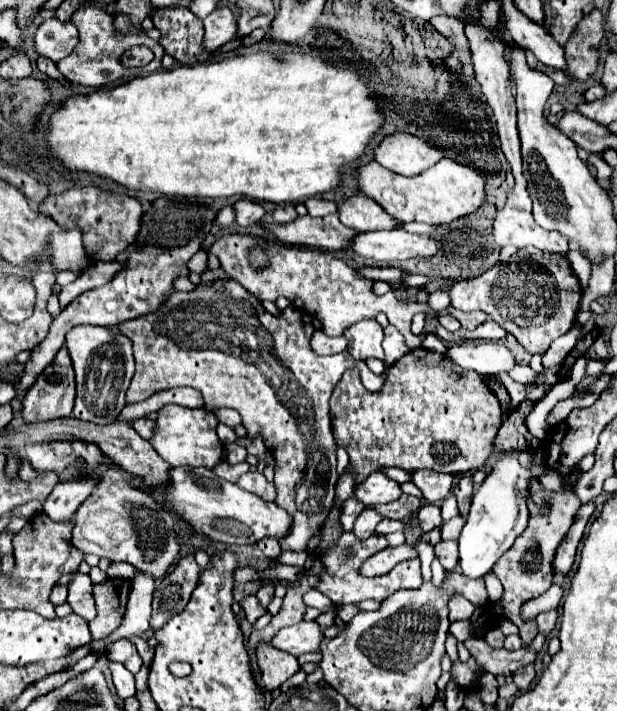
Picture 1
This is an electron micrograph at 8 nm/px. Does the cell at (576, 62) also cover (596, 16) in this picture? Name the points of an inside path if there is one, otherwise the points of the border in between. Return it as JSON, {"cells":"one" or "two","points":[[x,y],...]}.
{"cells":"one","points":[[589,61]]}

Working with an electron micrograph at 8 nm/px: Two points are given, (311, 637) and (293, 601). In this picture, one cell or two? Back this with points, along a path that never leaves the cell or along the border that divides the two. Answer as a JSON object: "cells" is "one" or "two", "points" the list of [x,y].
{"cells":"two","points":[[270,642],[279,632],[279,629],[299,623],[304,618]]}

